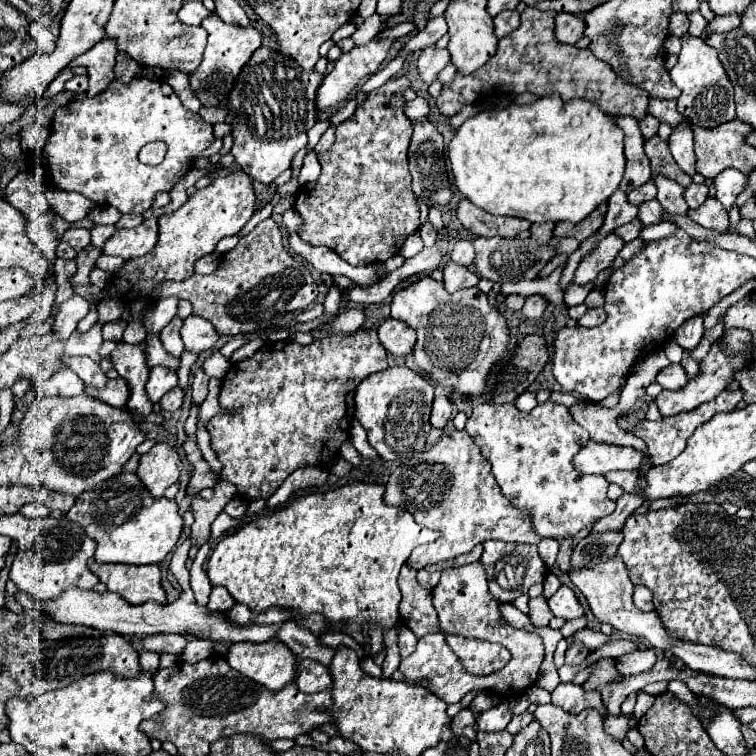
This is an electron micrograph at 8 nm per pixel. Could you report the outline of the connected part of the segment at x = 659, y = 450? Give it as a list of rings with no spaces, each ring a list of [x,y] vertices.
[[[724,390],[724,392],[720,392],[712,402],[706,402],[706,404],[702,404],[702,406],[690,410],[690,412],[682,412],[682,414],[676,414],[676,416],[668,416],[668,418],[662,418],[660,422],[640,420],[630,432],[634,432],[636,436],[640,436],[640,438],[646,442],[648,452],[650,452],[650,458],[654,456],[654,460],[652,460],[654,466],[660,466],[660,464],[670,462],[674,456],[678,456],[678,454],[684,450],[686,440],[694,434],[694,430],[696,430],[698,426],[702,426],[704,422],[708,422],[708,420],[710,420],[714,414],[718,414],[718,412],[732,412],[740,400],[742,400],[742,392],[740,392],[740,390],[736,390],[736,392]]]

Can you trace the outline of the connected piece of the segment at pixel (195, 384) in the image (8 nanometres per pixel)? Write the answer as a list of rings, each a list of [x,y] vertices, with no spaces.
[[[196,370],[194,380],[192,380],[192,404],[200,406],[206,396],[208,396],[208,376],[204,374],[204,370]]]

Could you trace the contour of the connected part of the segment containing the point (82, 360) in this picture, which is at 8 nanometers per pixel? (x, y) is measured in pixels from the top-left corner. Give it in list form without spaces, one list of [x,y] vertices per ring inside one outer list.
[[[64,356],[64,364],[74,370],[88,386],[94,388],[104,388],[104,384],[108,382],[106,372],[100,368],[100,364],[96,364],[92,358],[88,356],[78,356],[78,358],[68,358]]]

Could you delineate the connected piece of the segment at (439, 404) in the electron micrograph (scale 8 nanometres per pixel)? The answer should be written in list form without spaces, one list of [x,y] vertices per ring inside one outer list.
[[[436,396],[434,398],[434,408],[432,408],[432,416],[430,422],[434,428],[444,428],[450,420],[452,414],[452,402],[448,396]]]

